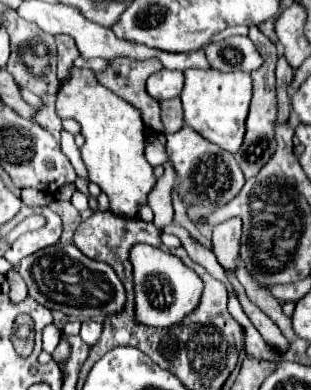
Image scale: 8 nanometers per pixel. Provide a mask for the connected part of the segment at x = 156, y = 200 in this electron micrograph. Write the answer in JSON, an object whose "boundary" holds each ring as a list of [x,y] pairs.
{"boundary":[[[166,162],[166,172],[158,180],[156,188],[148,196],[148,205],[154,214],[153,223],[158,230],[168,226],[174,218],[174,209],[171,200],[171,190],[176,182],[176,172],[170,162]]]}

